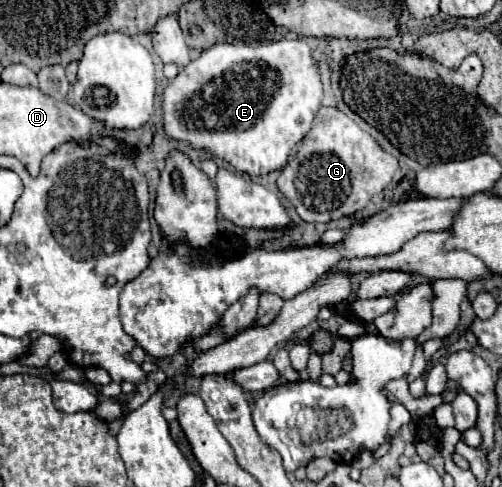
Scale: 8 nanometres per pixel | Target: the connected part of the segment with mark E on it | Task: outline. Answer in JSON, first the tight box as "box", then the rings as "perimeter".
{"box":[164,39,322,177],"perimeter":[[[282,39],[260,45],[214,45],[182,67],[176,79],[164,89],[164,133],[168,139],[180,141],[190,149],[208,151],[212,157],[224,159],[234,169],[248,173],[250,177],[268,175],[272,171],[280,171],[288,163],[292,149],[310,131],[320,109],[320,99],[322,83],[310,55],[310,47],[304,41]]]}

